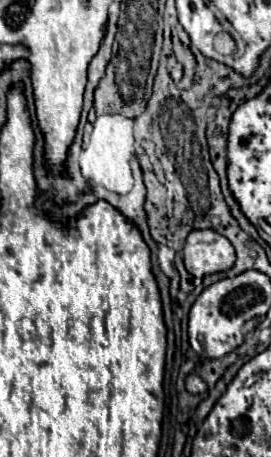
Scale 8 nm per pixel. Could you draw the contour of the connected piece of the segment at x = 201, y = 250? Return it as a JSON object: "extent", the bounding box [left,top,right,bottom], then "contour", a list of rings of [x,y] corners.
{"extent":[183,228,235,278],"contour":[[[211,228],[191,230],[185,240],[183,260],[189,274],[203,278],[205,274],[229,270],[235,264],[235,248],[223,234]]]}

